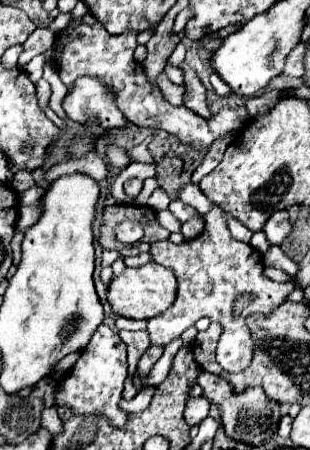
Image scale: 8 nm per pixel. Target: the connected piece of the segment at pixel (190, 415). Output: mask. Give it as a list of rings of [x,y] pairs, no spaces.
[[[188,397],[186,409],[184,409],[184,419],[188,425],[196,425],[202,419],[208,417],[208,409],[210,409],[210,401],[206,397]]]

